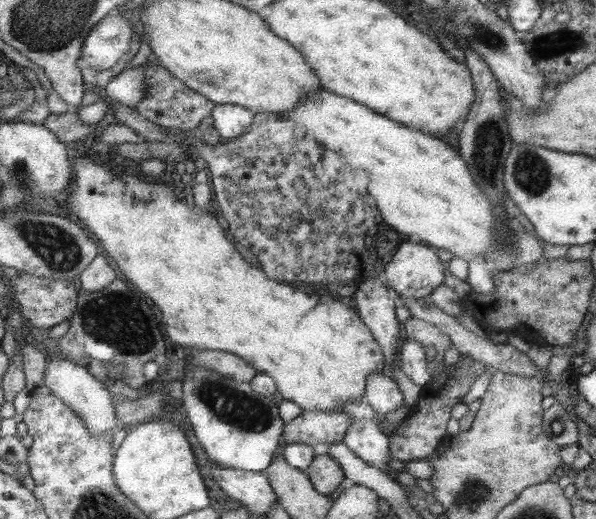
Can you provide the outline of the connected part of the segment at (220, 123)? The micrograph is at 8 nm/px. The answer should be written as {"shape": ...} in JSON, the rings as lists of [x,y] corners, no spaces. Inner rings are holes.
{"shape":[[[214,104],[210,116],[212,127],[218,132],[223,141],[234,139],[250,131],[254,113],[250,109],[236,104]]]}

